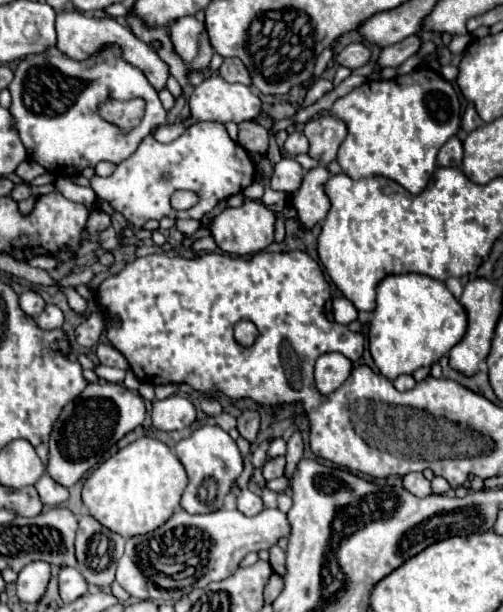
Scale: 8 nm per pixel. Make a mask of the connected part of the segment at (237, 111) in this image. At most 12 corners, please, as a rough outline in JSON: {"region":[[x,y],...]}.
{"region":[[210,76],[190,96],[190,118],[157,128],[169,143],[194,122],[240,124],[262,112],[250,86]]}

